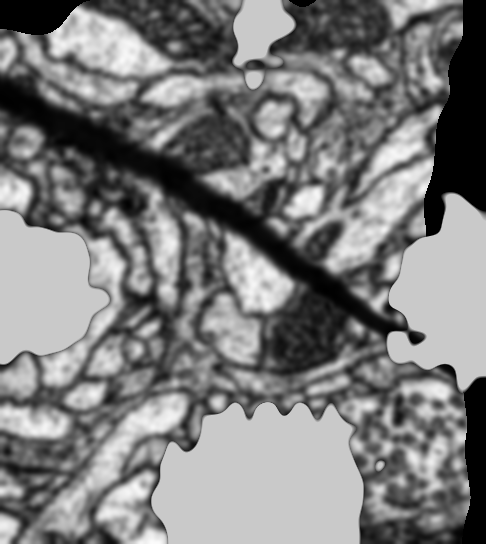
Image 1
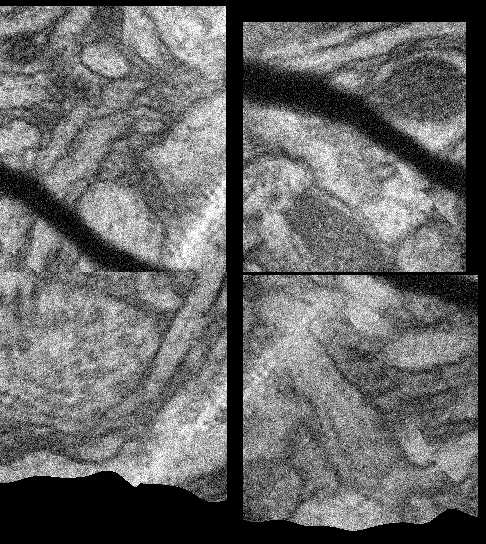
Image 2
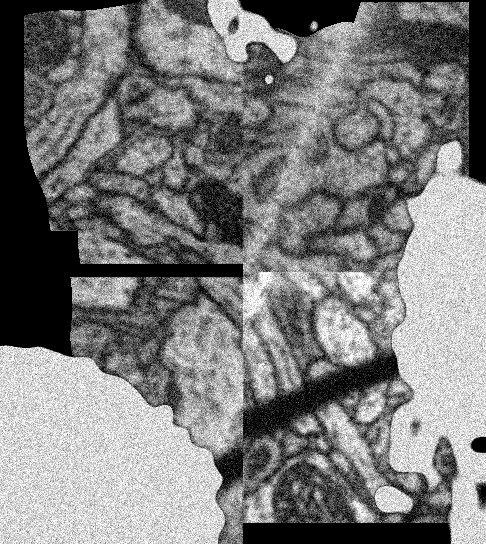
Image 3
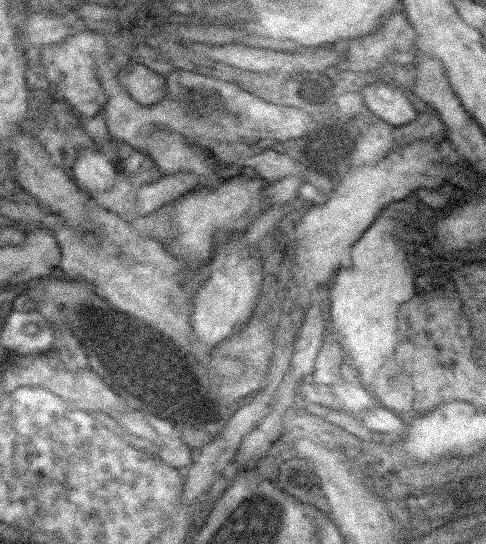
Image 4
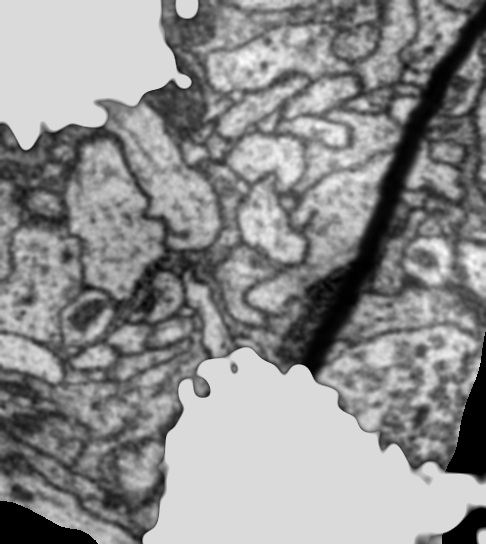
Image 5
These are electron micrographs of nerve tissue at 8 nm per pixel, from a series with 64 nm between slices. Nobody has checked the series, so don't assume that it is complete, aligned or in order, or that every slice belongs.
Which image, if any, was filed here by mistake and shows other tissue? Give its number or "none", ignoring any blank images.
none

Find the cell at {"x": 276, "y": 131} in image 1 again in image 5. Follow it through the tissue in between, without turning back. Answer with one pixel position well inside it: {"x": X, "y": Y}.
{"x": 352, "y": 45}

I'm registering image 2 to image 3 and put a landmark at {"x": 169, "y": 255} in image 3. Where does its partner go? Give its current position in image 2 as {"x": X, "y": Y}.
{"x": 143, "y": 142}

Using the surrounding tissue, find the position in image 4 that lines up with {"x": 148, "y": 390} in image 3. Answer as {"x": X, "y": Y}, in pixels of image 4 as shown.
{"x": 426, "y": 316}

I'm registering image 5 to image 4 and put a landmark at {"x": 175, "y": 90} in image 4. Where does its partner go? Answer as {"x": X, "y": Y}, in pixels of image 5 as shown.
{"x": 326, "y": 43}

